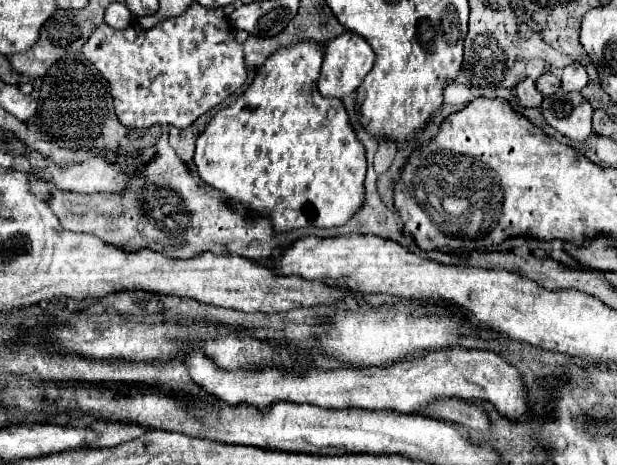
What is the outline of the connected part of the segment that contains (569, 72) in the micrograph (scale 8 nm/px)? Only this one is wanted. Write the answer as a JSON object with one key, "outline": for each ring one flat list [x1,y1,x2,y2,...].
{"outline":[[575,61,563,69,563,77,561,77,563,91,581,91,587,85,587,81,589,81,589,77,581,63]]}

